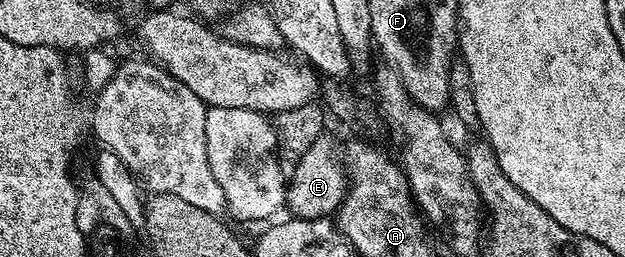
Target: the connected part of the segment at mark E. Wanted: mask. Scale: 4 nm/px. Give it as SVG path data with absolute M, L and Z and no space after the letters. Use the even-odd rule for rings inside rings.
M321 132L318 140L310 144L306 152L291 167L290 177L286 182L286 210L291 217L318 220L332 218L344 197L348 195L350 174L346 169L342 150L336 147L336 142L327 132Z

